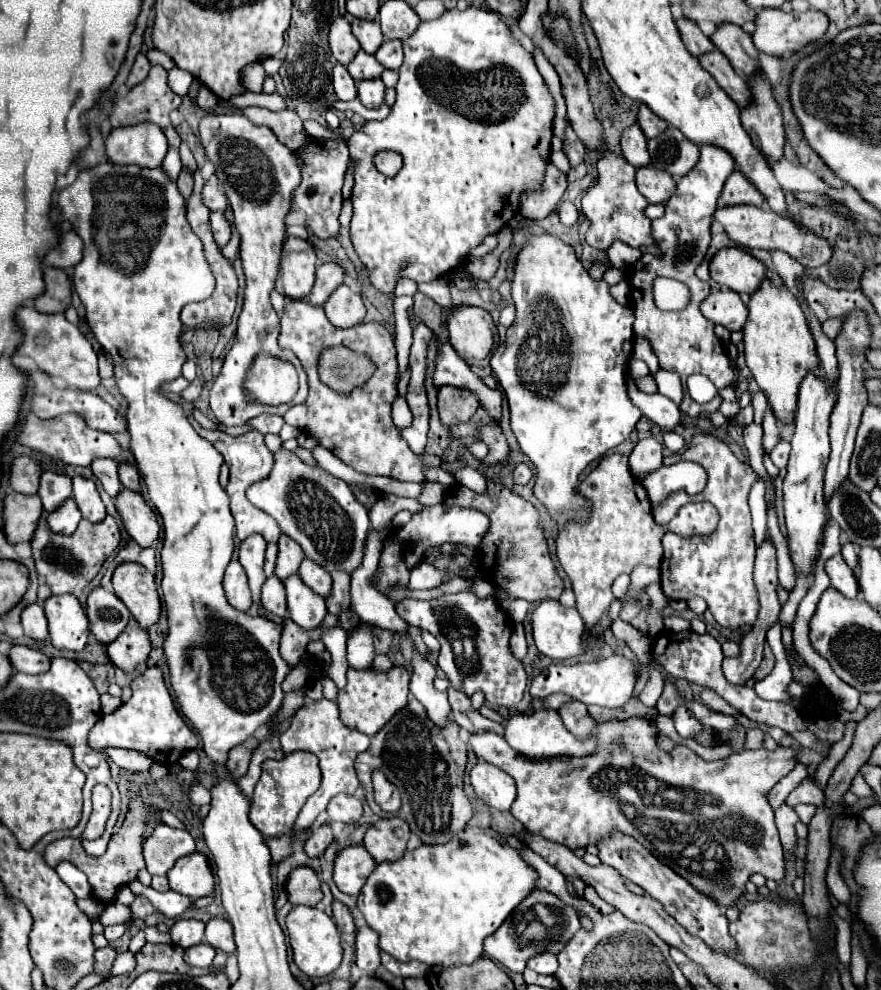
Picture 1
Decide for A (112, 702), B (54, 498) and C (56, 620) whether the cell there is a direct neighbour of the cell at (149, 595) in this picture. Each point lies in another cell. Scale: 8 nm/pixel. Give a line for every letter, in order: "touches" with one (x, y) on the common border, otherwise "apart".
A: apart
B: apart
C: apart

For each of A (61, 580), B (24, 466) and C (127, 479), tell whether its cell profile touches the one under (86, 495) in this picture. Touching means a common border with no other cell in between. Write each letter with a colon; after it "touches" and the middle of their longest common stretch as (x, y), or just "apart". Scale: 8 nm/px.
A: touches (95, 522)
B: apart
C: apart

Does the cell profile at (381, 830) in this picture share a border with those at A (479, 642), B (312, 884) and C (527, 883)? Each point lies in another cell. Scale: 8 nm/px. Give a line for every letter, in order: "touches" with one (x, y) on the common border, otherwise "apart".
A: apart
B: apart
C: touches (392, 859)

